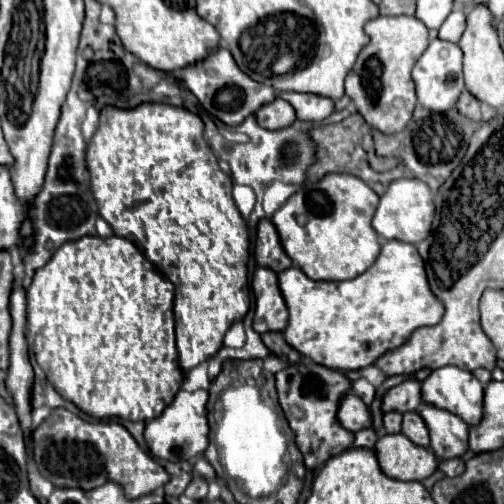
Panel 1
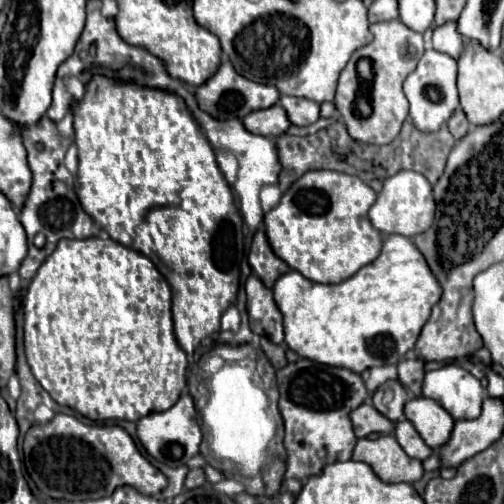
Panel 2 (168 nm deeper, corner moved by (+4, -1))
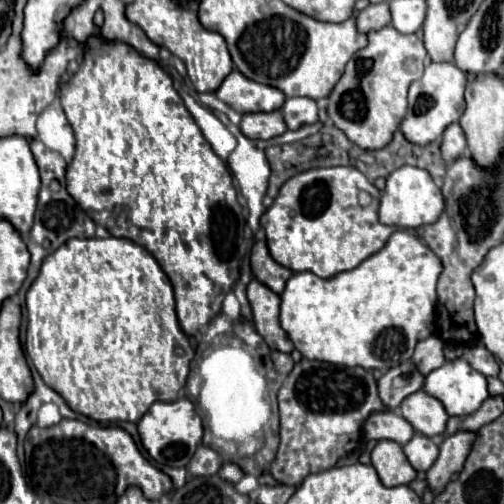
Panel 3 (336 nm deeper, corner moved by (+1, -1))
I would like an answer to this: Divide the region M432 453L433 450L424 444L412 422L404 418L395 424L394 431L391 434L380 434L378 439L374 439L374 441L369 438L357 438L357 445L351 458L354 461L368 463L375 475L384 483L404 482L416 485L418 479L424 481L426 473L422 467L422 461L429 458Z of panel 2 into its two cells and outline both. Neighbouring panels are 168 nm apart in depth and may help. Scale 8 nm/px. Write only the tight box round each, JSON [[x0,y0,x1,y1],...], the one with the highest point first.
[[392,418,433,461],[351,434,426,485]]

